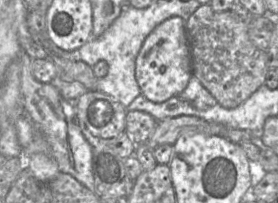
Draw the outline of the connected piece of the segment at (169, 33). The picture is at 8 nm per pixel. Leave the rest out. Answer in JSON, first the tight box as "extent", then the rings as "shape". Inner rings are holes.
{"extent":[135,16,191,103],"shape":[[[173,16],[146,37],[137,55],[135,77],[141,94],[154,103],[162,103],[180,94],[191,78],[191,55],[185,31],[185,21]]]}

